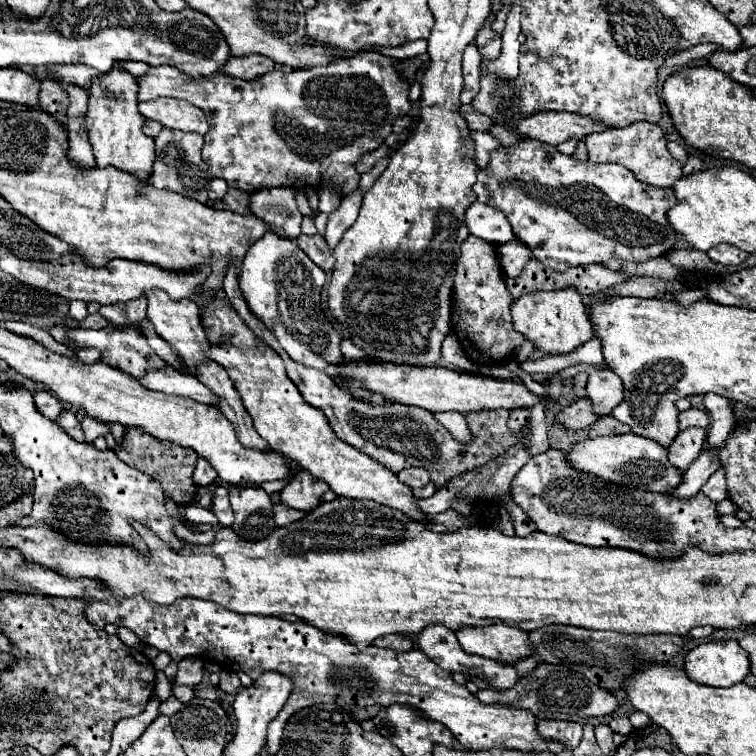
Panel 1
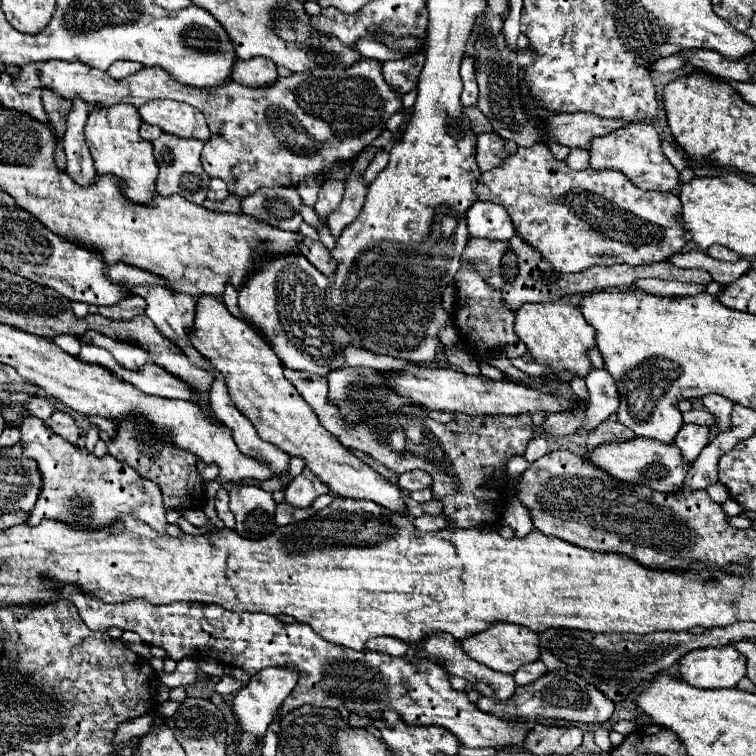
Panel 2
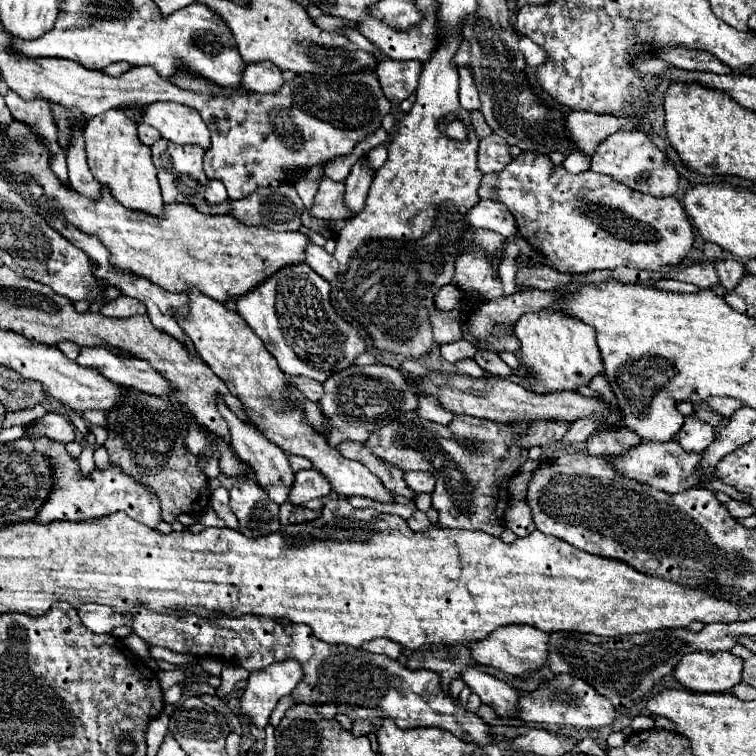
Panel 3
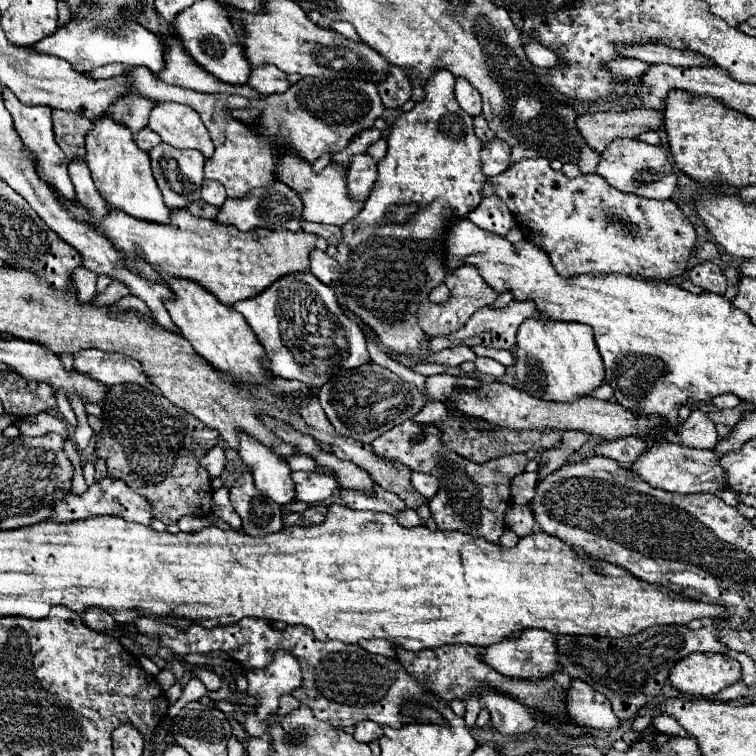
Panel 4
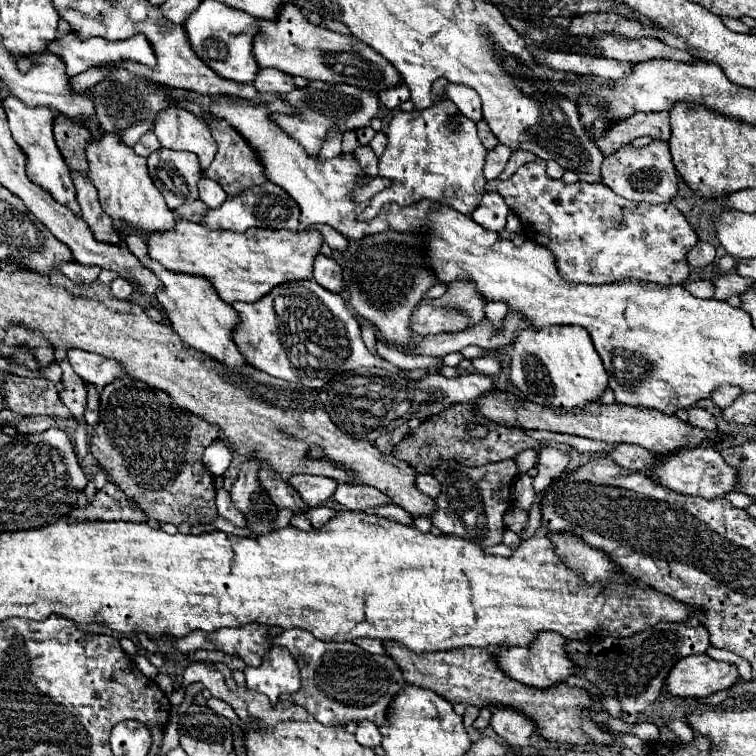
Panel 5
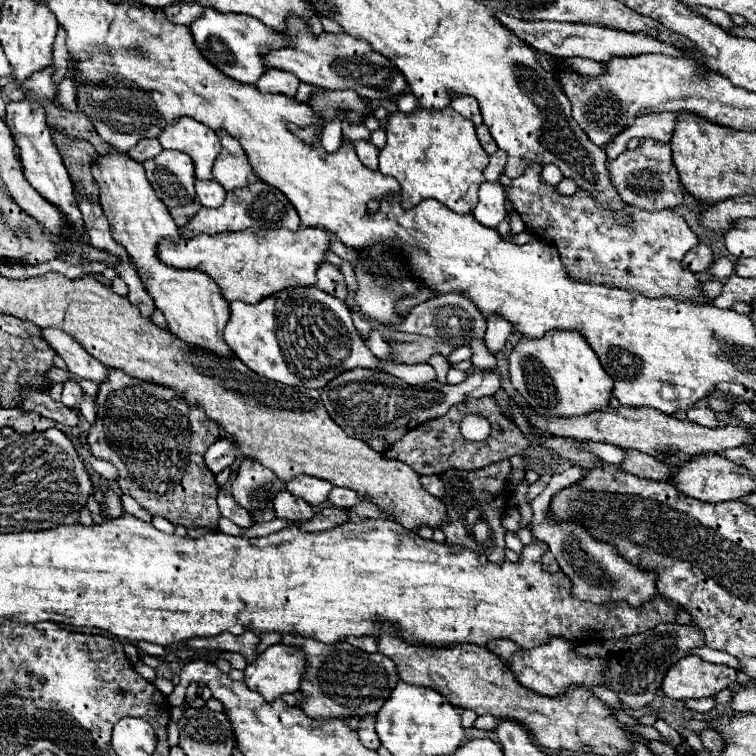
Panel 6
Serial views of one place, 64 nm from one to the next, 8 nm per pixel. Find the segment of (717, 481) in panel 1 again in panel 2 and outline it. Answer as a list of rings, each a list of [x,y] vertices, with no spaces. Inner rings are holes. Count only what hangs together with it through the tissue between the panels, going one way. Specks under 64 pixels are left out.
[[[712,482],[712,484],[706,488],[706,492],[708,492],[708,496],[710,496],[714,502],[718,502],[718,504],[722,504],[722,502],[726,502],[726,500],[730,498],[728,490],[726,490],[720,482]]]

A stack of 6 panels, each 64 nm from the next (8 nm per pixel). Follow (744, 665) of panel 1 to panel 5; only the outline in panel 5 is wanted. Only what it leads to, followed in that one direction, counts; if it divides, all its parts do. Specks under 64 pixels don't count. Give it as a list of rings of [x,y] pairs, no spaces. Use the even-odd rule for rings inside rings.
[[[696,654],[682,658],[666,678],[670,694],[682,698],[706,698],[738,682],[738,668],[728,662]]]

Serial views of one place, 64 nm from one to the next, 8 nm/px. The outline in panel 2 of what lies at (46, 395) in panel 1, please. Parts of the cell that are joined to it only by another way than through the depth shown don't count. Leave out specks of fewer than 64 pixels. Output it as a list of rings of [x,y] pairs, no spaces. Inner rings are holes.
[[[34,396],[34,400],[28,402],[28,410],[30,410],[30,414],[46,420],[56,408],[54,408],[52,400],[48,400],[48,396]]]

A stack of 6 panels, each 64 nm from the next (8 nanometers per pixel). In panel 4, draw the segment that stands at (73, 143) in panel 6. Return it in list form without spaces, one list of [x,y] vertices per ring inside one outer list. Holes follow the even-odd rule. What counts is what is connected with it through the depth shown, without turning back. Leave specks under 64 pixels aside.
[[[54,110],[54,134],[58,146],[64,150],[66,158],[84,158],[84,134],[92,128],[92,122],[74,112]]]

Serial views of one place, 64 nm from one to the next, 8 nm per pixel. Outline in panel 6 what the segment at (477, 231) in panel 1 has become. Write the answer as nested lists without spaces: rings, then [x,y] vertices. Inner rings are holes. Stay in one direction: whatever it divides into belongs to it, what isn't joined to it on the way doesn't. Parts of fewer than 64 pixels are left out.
[[[484,182],[480,186],[480,192],[478,192],[478,204],[476,208],[472,210],[472,216],[488,226],[488,228],[496,228],[508,214],[506,210],[506,196],[504,196],[504,190],[500,186],[500,182]]]

